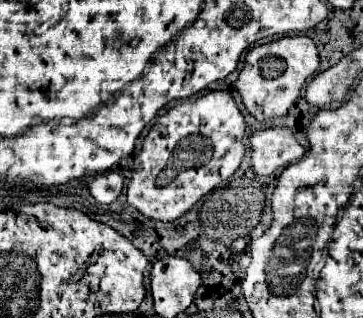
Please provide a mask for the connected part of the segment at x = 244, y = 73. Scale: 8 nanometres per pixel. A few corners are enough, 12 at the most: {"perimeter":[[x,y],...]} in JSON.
{"perimeter":[[308,36],[254,46],[234,86],[256,120],[282,116],[318,70]]}

